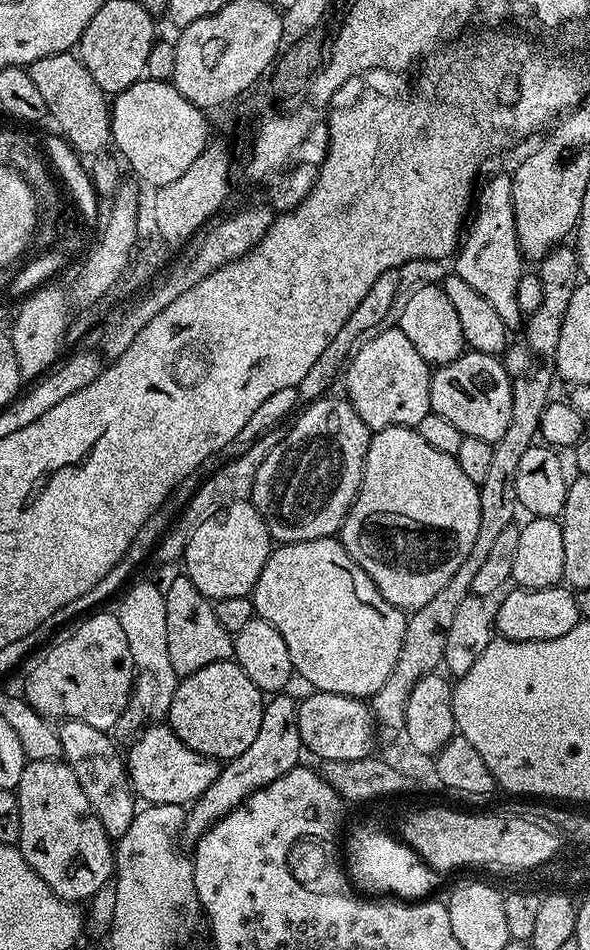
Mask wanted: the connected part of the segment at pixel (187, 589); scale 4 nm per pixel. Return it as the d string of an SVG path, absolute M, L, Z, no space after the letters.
M179 574L164 588L166 598L166 650L170 650L170 666L174 666L177 677L183 678L210 666L214 662L233 659L233 633L218 622L213 601L194 586L186 574Z

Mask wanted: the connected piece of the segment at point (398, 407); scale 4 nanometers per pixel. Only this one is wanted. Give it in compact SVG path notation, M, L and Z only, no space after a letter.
M399 327L387 328L369 335L355 349L354 355L346 364L346 376L348 372L346 399L358 414L358 418L362 418L362 422L370 430L393 426L415 426L418 422L422 422L422 418L426 418L428 412L432 411L430 406L432 372L429 364L422 358L422 354L418 354L418 350L414 350L410 338L406 338L406 334L402 334Z

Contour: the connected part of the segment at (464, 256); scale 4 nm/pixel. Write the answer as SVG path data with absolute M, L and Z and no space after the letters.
M492 176L481 183L474 200L474 211L466 224L466 231L455 253L454 275L462 278L473 290L478 290L490 306L494 306L498 318L510 330L521 327L522 313L518 306L518 282L526 271L526 260L516 237L514 206L512 205L512 177Z

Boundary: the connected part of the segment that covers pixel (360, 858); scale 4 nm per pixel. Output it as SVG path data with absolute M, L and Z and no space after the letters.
M374 817L362 818L344 836L342 850L346 873L351 885L368 896L393 896L408 902L431 897L442 880L436 869L429 866L403 839L383 832L383 822Z

